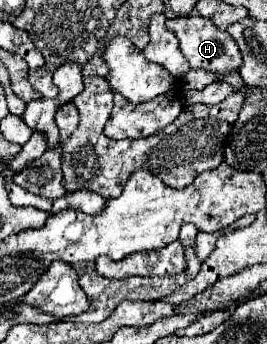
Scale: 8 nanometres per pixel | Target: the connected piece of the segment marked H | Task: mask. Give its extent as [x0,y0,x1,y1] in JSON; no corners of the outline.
[166,16,242,76]

